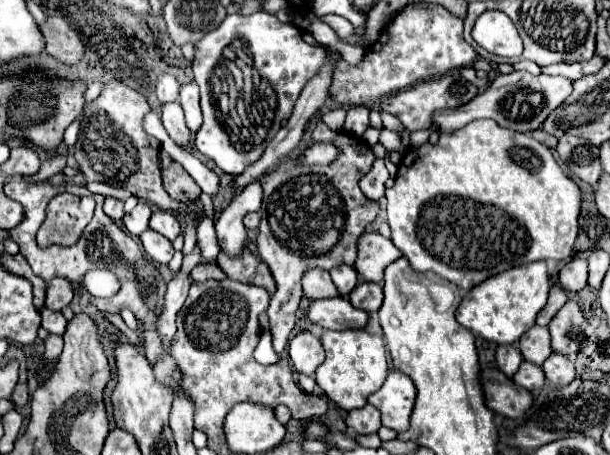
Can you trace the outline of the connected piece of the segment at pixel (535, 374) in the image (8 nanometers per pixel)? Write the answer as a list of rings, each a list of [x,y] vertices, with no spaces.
[[[523,361],[519,371],[513,375],[513,381],[519,385],[519,387],[525,387],[529,391],[533,389],[541,389],[543,387],[543,381],[545,381],[545,373],[539,365],[535,363],[529,363],[529,361]]]

